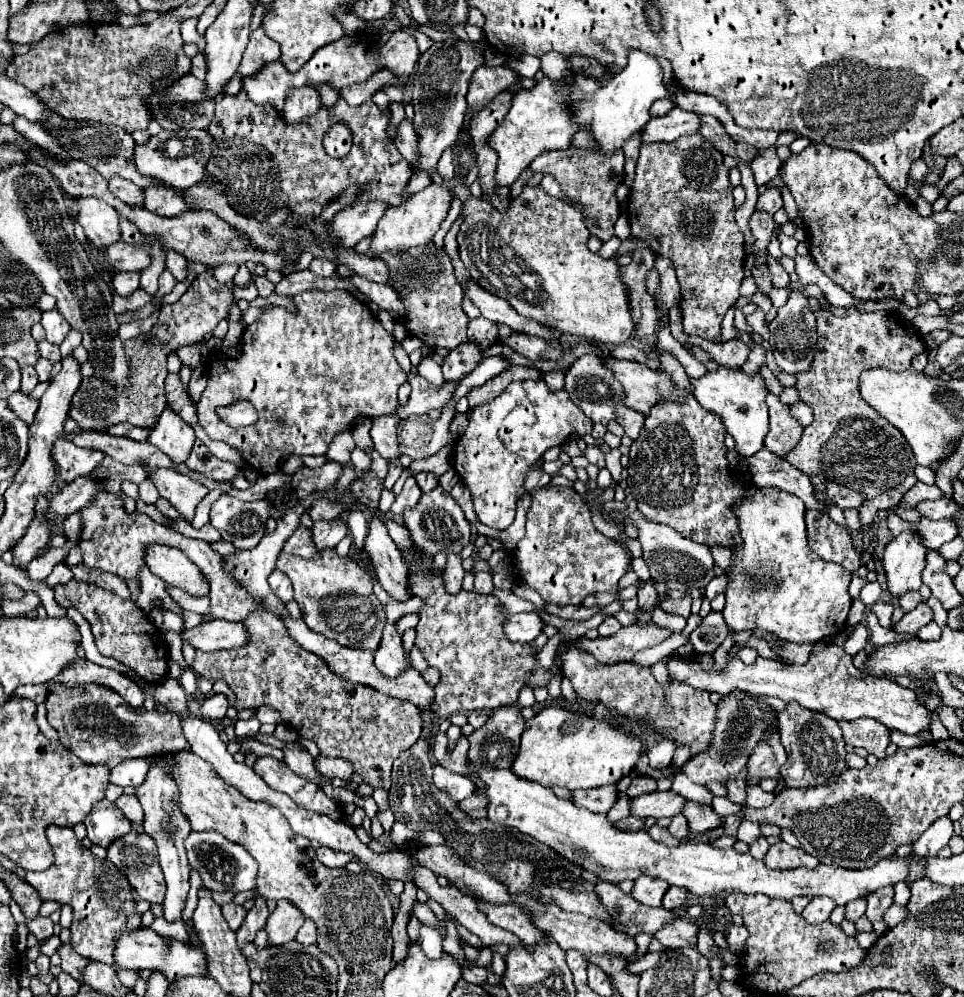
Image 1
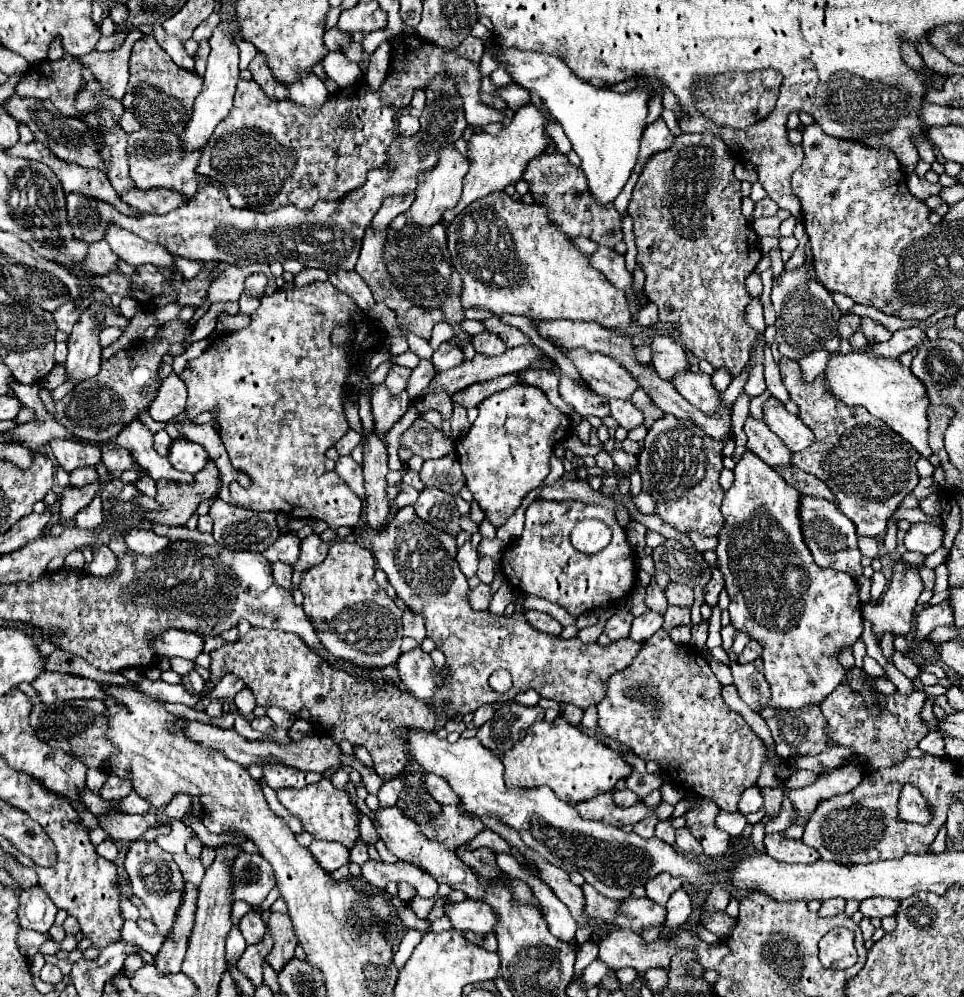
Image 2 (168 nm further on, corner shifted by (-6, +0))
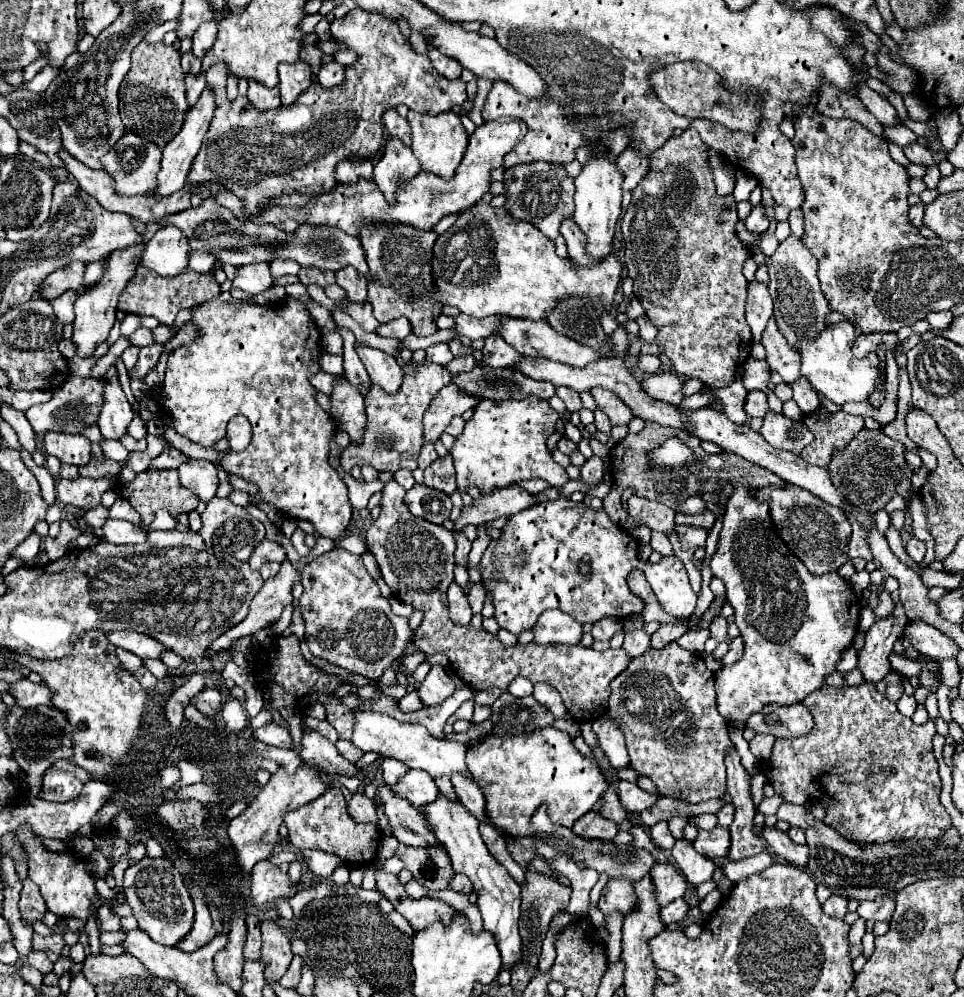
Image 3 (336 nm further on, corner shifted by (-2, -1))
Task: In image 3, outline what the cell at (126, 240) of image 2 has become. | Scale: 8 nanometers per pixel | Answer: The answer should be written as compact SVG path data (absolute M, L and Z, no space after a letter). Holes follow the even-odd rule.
M166 225L156 231L156 235L146 243L144 255L140 257L140 265L156 271L158 275L180 275L188 269L190 245L186 235L174 227Z

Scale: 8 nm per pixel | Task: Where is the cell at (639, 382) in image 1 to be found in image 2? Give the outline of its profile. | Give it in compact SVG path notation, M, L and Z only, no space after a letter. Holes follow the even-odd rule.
M570 350L566 356L574 362L582 380L586 380L588 386L598 394L604 394L608 398L630 400L634 390L640 386L638 378L634 378L620 362L606 354Z

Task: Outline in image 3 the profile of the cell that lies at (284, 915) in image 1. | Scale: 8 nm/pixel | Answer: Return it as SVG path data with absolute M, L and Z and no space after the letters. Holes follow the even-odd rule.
M262 921L262 963L266 967L266 981L280 981L292 957L288 935L274 921Z

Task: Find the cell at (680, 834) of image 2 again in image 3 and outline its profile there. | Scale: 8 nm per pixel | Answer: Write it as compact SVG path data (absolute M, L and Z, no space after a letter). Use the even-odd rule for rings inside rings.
M676 841L676 845L672 847L672 857L676 859L678 867L686 875L686 881L690 881L692 885L708 881L714 875L714 869L716 869L714 863L710 859L702 857L692 847L690 841Z

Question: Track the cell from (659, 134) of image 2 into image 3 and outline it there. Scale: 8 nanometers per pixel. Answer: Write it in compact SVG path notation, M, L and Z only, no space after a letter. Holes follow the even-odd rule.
M628 147L616 159L616 167L624 175L622 189L632 191L646 177L646 173L648 173L648 157L638 157L638 155L640 153L636 149Z

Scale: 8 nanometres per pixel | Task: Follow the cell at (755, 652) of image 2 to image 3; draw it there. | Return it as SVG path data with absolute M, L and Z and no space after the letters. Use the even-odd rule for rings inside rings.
M736 637L732 643L730 643L730 651L724 655L722 659L722 667L728 667L732 663L736 663L740 657L744 655L744 645L742 645L742 637Z

